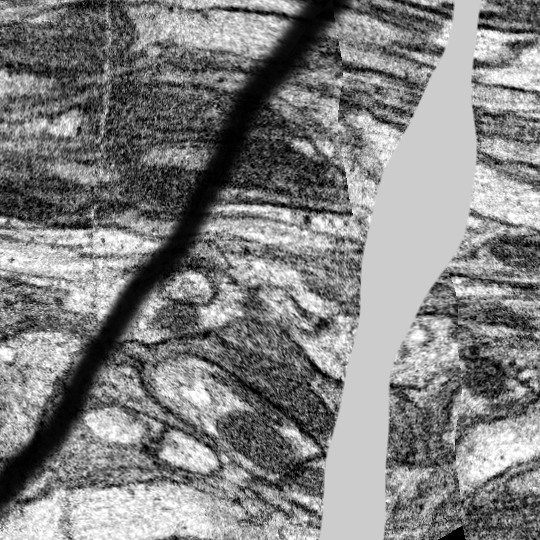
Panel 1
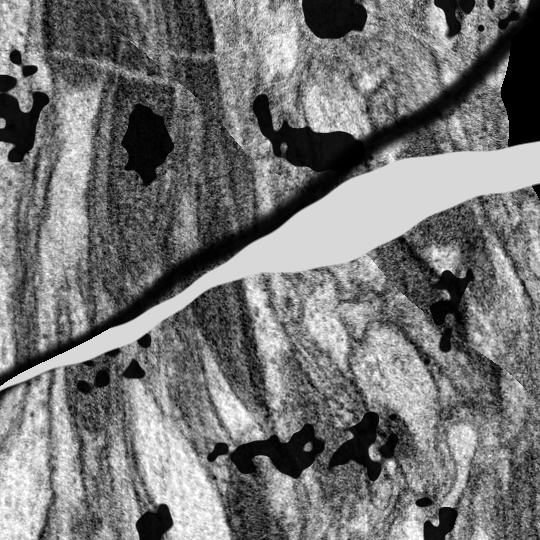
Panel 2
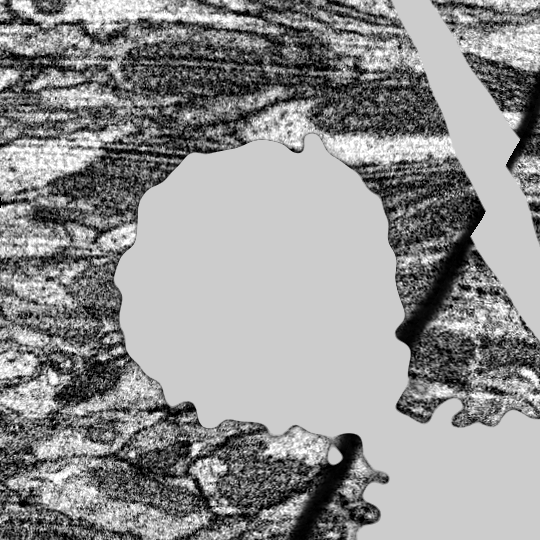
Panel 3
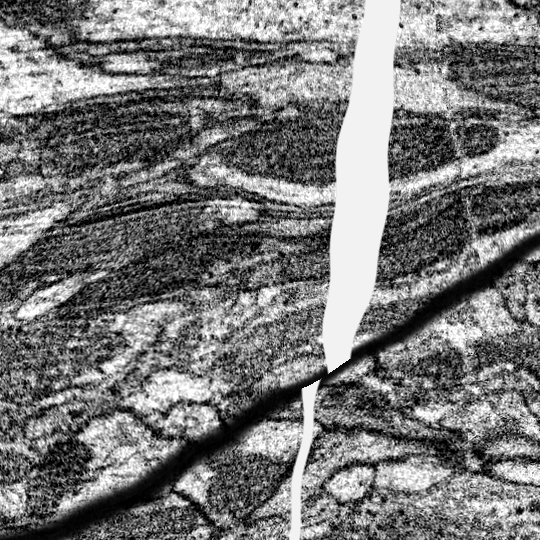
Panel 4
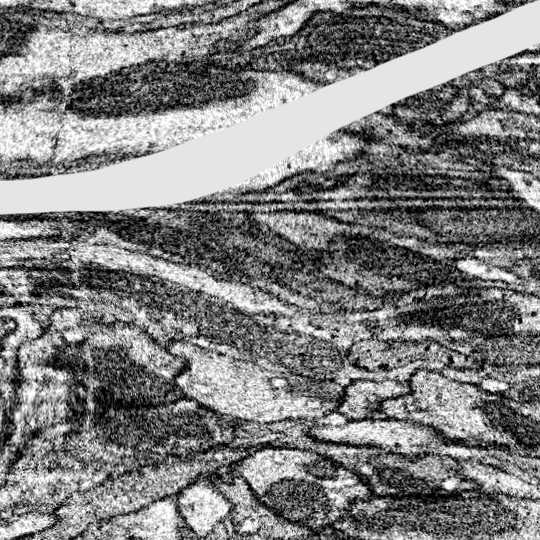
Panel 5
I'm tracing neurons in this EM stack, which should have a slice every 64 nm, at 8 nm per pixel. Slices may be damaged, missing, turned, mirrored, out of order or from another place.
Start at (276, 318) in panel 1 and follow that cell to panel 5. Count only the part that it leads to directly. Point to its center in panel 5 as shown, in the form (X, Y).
(363, 396)

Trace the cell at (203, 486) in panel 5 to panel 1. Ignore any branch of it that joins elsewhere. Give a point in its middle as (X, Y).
(184, 452)

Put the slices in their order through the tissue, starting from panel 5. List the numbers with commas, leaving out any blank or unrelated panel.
5, 3, 4, 2, 1

